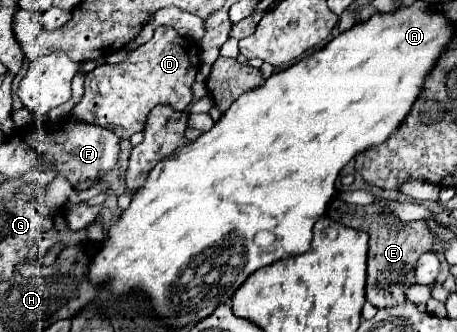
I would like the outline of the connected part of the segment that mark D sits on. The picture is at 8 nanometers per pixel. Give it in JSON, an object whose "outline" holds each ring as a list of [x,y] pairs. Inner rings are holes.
{"outline":[[[157,27],[153,33],[153,39],[139,49],[131,51],[123,63],[119,65],[99,65],[85,77],[85,95],[83,101],[75,105],[71,111],[71,119],[91,125],[101,125],[113,133],[117,133],[119,139],[129,139],[133,133],[143,131],[145,119],[149,111],[157,105],[169,105],[175,111],[185,111],[193,103],[193,91],[191,85],[195,81],[195,75],[199,71],[199,57],[197,57],[197,45],[191,39],[181,37],[173,27]]]}

